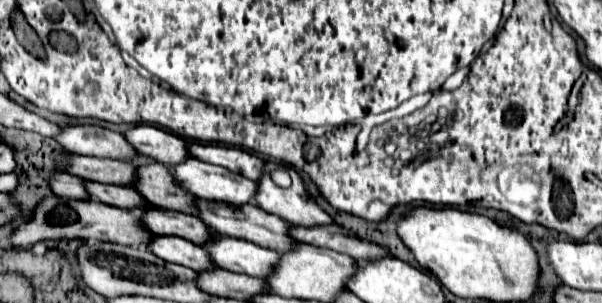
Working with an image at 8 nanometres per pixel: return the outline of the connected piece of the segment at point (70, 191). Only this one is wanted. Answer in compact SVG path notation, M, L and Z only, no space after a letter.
M56 173L56 177L52 179L52 189L58 197L68 197L68 199L78 199L78 201L92 199L90 191L86 191L84 187L84 179L70 173Z

